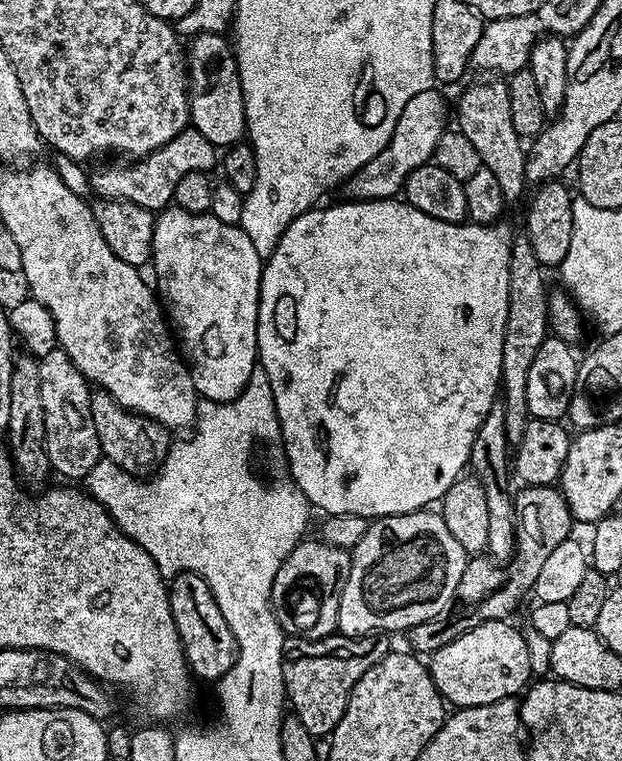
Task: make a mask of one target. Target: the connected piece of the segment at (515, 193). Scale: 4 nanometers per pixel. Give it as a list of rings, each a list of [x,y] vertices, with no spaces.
[[[484,78],[481,84],[472,84],[460,96],[456,104],[455,127],[478,150],[481,165],[490,169],[504,195],[505,205],[512,206],[515,200],[524,196],[524,188],[529,187],[526,178],[525,141],[514,130],[514,121],[510,118],[510,94],[507,83],[500,78]]]

